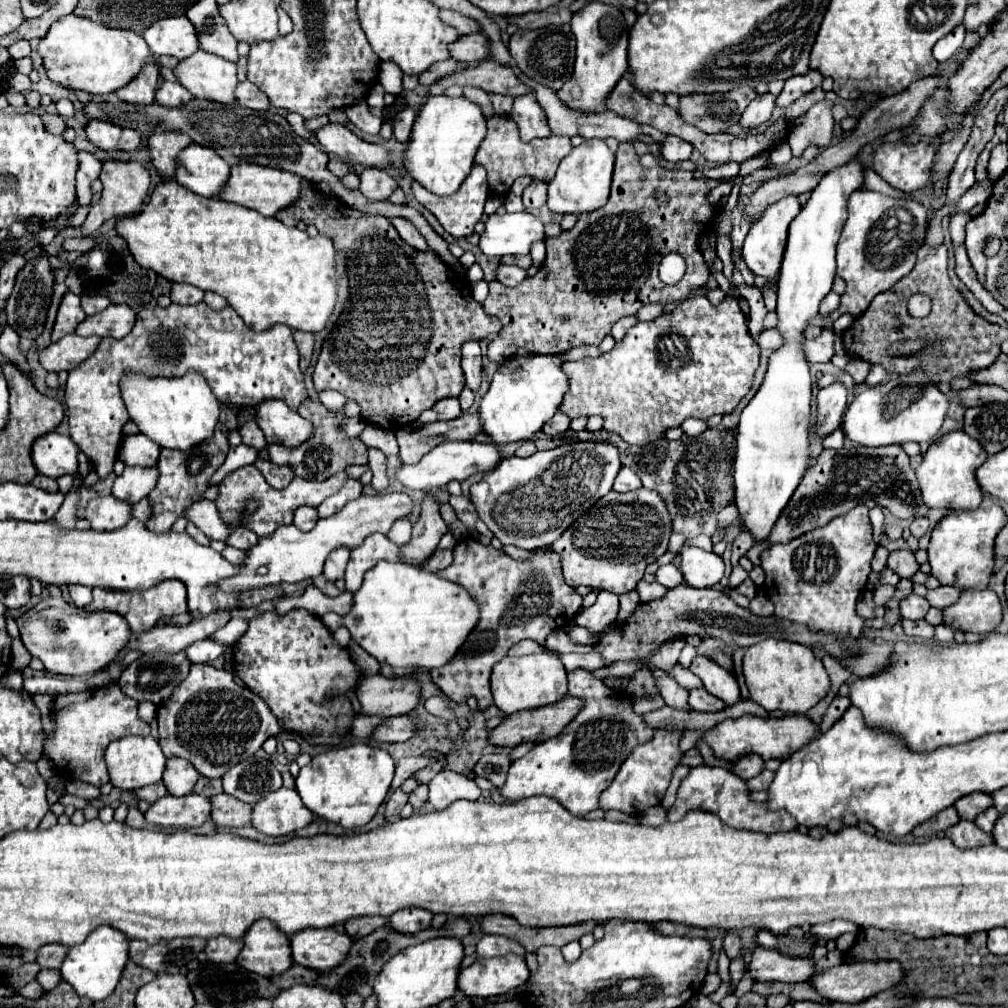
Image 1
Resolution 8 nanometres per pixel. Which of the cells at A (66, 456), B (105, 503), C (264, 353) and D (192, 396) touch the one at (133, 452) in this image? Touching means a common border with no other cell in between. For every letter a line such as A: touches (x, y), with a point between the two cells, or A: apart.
A: apart
B: apart
C: touches (119, 447)
D: touches (151, 439)

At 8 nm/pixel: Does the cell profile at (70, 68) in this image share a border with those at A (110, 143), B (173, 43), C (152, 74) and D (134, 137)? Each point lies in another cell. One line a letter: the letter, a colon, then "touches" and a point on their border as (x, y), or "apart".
A: apart
B: touches (147, 45)
C: touches (136, 76)
D: apart

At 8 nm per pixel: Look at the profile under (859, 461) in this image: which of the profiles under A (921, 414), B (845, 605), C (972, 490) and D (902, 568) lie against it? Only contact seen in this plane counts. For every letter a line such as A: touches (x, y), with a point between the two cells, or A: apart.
A: touches (880, 445)
B: touches (819, 526)
C: touches (920, 490)
D: apart

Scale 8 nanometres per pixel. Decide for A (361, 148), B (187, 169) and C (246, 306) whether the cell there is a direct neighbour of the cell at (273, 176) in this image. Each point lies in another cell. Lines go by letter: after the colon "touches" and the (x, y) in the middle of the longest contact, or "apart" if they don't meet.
A: apart
B: touches (225, 181)
C: touches (245, 207)

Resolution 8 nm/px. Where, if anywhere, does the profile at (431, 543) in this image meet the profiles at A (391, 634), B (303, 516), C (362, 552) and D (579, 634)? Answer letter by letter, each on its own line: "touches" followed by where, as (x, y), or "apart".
A: touches (410, 563)
B: apart
C: touches (398, 554)
D: apart

